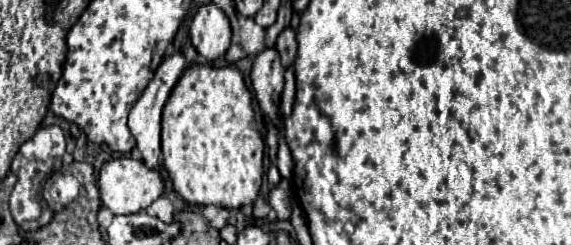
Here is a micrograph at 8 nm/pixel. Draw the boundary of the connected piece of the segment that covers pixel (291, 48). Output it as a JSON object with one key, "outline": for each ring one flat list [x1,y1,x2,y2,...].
{"outline":[[287,27,279,39,277,39,277,45,275,45,279,57,281,57,281,65,283,67,291,67,293,61,295,61,295,55,297,55,297,41,295,41,295,31,291,27]]}

